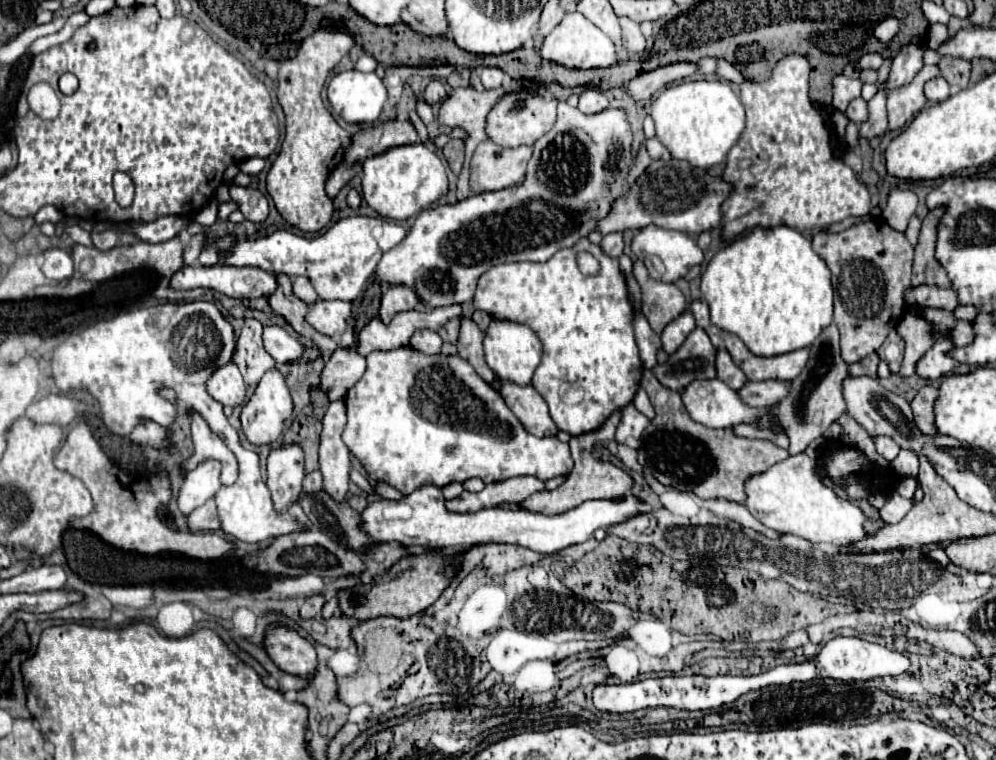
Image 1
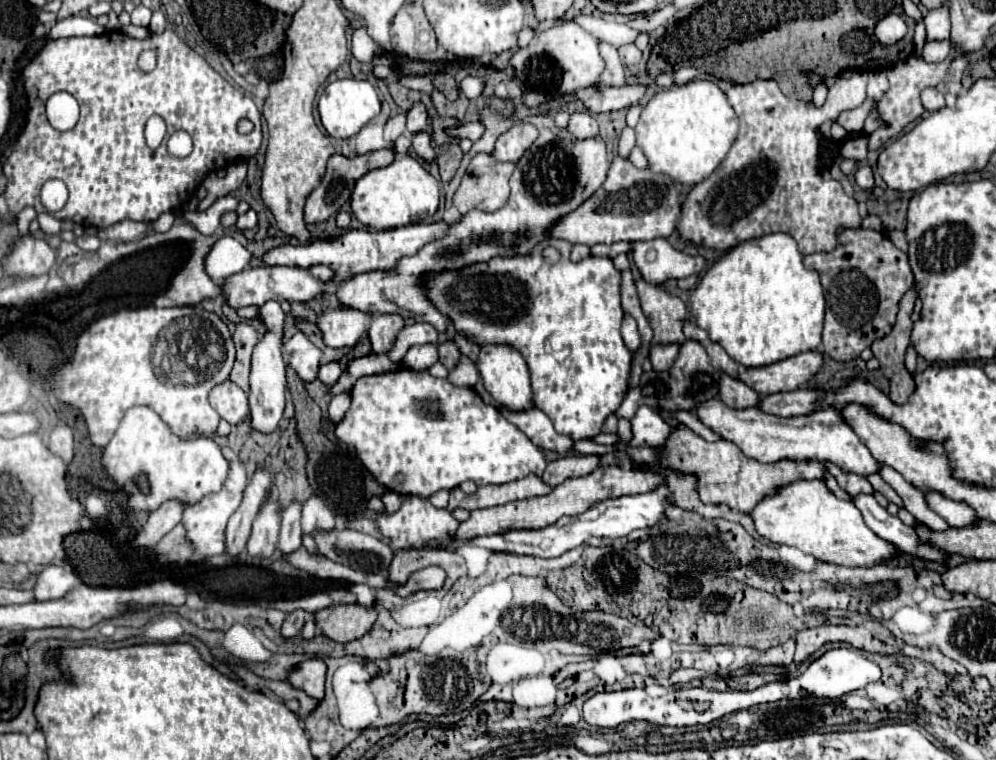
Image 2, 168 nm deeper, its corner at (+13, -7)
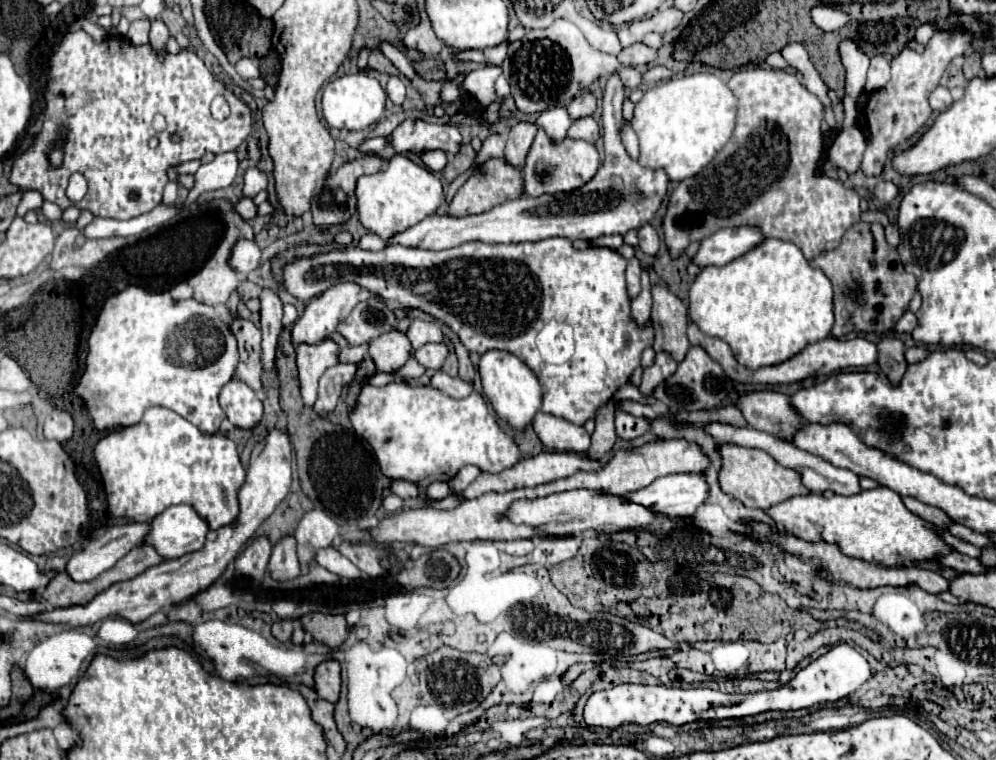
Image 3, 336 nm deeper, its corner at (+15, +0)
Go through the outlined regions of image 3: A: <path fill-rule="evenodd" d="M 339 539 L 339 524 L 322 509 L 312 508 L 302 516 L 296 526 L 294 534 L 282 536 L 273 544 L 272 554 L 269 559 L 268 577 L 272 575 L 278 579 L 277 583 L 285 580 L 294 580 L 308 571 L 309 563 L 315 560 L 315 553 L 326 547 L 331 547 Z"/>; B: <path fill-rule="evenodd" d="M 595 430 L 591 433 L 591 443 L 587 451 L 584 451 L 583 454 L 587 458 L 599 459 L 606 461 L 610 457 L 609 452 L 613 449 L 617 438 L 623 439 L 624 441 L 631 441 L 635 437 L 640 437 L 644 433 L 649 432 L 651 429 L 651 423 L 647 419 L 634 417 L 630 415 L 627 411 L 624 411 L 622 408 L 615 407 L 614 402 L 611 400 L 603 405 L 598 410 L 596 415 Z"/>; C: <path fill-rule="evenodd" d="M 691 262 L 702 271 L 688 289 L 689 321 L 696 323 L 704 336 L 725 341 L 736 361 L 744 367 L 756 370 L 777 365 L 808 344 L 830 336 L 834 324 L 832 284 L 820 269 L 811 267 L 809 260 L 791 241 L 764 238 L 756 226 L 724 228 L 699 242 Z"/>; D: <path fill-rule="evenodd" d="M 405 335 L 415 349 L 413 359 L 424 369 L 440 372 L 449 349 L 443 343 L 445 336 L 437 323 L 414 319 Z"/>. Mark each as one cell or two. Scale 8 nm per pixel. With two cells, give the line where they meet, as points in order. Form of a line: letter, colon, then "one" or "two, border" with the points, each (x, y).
A: two, border (293, 534), (296, 541), (296, 556), (301, 573)
B: two, border (616, 407), (614, 409), (614, 432), (617, 437)
C: two, border (764, 239), (723, 265), (711, 264), (701, 268)
D: two, border (442, 342), (430, 341), (422, 344), (415, 350)

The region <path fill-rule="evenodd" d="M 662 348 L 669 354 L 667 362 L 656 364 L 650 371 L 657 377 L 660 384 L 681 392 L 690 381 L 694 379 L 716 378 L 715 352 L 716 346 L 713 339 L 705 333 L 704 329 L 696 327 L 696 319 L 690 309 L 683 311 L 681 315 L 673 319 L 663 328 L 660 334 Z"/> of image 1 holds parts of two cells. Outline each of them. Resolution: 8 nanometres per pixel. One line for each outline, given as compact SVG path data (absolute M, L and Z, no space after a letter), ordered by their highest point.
M687 308L663 328L660 334L662 348L671 355L683 344L692 329L696 329L696 319L694 319L691 310Z
M696 327L687 334L683 344L669 355L667 362L656 364L650 371L660 384L681 392L694 379L716 378L716 348L705 330Z

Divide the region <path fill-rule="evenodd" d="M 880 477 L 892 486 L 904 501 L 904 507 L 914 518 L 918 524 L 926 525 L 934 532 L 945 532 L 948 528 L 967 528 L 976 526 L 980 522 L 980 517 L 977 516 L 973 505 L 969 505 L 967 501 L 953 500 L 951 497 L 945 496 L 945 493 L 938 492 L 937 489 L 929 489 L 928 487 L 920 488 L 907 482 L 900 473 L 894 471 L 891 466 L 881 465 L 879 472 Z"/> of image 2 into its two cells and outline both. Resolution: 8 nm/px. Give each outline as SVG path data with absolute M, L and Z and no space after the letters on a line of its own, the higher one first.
M881 465L879 475L901 496L904 501L904 507L914 516L918 524L926 525L934 532L945 532L948 528L951 528L946 520L927 507L926 500L923 497L923 490L920 486L907 482L891 466Z
M928 487L924 488L923 497L927 507L946 520L950 527L967 528L976 526L980 522L973 505L969 505L967 501L953 500L945 496L945 493Z

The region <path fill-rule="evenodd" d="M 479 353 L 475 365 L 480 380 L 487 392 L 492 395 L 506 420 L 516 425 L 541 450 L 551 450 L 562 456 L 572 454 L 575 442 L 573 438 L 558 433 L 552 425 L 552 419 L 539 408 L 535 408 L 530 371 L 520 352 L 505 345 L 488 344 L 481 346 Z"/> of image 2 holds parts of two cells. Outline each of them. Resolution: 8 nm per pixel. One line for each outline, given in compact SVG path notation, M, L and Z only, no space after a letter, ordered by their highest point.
M488 344L481 346L479 353L475 365L480 380L499 408L503 407L514 412L523 412L523 410L535 408L530 371L526 360L523 360L518 350L505 345Z
M503 407L500 409L506 420L516 425L541 450L551 450L562 456L572 454L575 442L573 438L558 433L552 425L552 419L539 408L530 408L523 412L514 412Z

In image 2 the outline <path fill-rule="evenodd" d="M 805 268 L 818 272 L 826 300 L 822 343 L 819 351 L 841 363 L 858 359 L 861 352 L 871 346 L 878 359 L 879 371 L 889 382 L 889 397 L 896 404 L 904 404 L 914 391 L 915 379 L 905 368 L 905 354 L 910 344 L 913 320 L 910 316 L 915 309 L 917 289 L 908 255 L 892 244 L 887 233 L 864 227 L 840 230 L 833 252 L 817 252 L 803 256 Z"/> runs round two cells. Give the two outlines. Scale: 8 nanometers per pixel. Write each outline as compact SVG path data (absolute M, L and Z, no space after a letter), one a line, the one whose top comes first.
M864 227L840 230L833 252L817 252L803 256L805 268L818 272L826 300L822 343L819 351L841 363L858 359L861 352L875 340L887 336L896 322L900 299L915 287L914 274L908 263L908 255L892 244L887 233Z
M912 287L911 290L906 292L905 296L900 299L899 311L897 312L897 319L892 331L890 331L887 336L884 336L884 338L875 340L871 345L871 350L874 353L873 356L876 357L880 363L879 371L889 382L889 397L896 404L904 404L907 402L915 387L913 374L910 374L910 372L905 368L905 354L910 344L913 328L913 320L911 320L910 316L915 309L916 298L917 289Z

